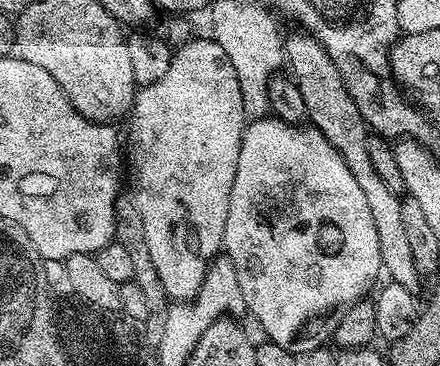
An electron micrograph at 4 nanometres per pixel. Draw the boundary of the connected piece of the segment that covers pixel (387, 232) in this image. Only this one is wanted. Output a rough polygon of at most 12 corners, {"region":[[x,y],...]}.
{"region":[[285,37],[307,121],[361,187],[385,275],[419,293],[400,215],[367,153],[370,130],[319,40]]}

